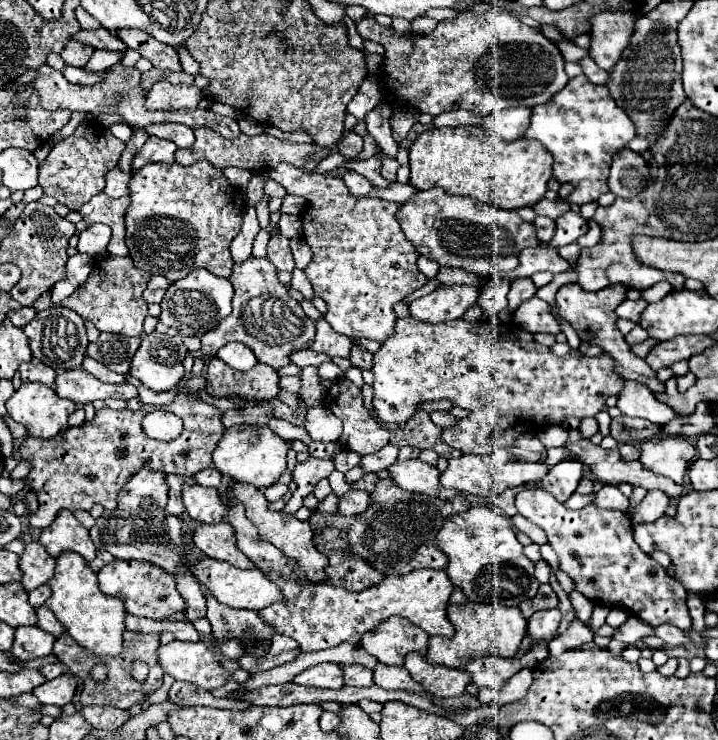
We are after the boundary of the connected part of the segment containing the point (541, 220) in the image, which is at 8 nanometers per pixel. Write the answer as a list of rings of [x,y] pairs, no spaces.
[[[537,216],[532,223],[536,228],[537,238],[548,244],[556,231],[555,221],[549,217]]]

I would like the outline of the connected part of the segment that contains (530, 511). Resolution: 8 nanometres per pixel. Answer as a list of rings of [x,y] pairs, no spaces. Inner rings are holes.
[[[527,489],[517,495],[517,511],[537,523],[547,533],[547,543],[559,559],[559,569],[565,571],[585,597],[607,607],[625,607],[639,619],[651,625],[671,623],[683,631],[691,629],[687,611],[687,593],[667,571],[639,549],[633,539],[633,525],[627,513],[609,511],[597,505],[571,511],[551,493]]]

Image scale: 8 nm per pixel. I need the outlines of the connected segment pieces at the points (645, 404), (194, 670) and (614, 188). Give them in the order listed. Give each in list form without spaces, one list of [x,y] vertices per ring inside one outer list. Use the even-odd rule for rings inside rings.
[[[625,381],[623,391],[617,395],[617,407],[627,417],[643,417],[653,423],[669,423],[675,413],[669,405],[655,399],[655,395],[639,381]],[[627,411],[627,413],[625,413]]]
[[[171,641],[167,645],[159,645],[157,651],[159,665],[165,673],[169,673],[173,679],[191,681],[193,685],[213,691],[227,683],[229,679],[243,685],[249,679],[249,673],[243,669],[237,669],[233,675],[229,675],[217,661],[215,653],[203,643],[183,643],[183,641]]]
[[[625,147],[623,151],[617,151],[613,155],[609,175],[611,175],[609,179],[611,193],[627,199],[645,187],[645,185],[639,185],[639,181],[649,179],[649,167],[639,153],[633,153],[631,149]]]

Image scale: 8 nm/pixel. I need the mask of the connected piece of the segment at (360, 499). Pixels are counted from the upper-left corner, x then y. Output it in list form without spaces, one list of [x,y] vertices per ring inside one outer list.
[[[351,489],[343,497],[339,497],[339,513],[343,515],[359,515],[369,507],[369,493]]]

